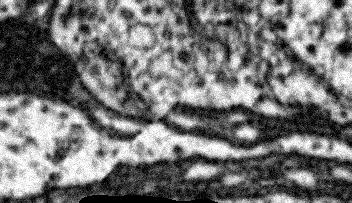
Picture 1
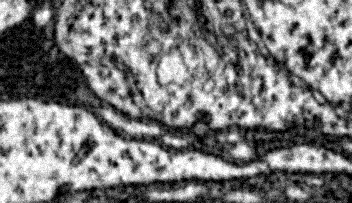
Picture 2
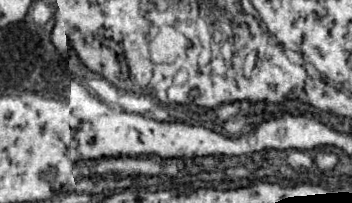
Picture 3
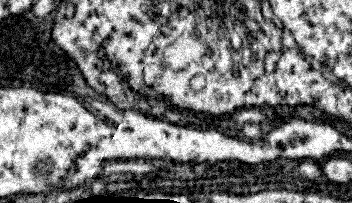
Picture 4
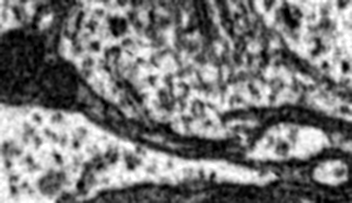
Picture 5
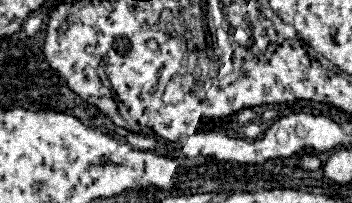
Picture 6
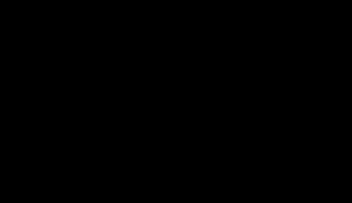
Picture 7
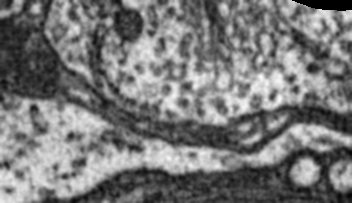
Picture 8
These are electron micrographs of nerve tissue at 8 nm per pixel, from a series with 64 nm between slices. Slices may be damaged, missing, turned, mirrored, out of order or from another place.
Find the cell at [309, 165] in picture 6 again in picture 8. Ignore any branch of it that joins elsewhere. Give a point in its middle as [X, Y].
[306, 170]

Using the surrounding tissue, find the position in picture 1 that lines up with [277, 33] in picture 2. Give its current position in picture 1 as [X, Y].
[287, 15]

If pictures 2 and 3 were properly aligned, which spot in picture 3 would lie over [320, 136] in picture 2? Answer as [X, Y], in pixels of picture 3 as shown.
[311, 114]

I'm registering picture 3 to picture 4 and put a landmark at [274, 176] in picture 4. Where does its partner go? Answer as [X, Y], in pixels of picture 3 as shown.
[261, 168]

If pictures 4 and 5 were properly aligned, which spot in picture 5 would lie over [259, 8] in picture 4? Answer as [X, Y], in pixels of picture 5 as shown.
[240, 15]

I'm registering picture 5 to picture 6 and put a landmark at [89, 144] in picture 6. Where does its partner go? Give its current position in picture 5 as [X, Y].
[99, 139]

